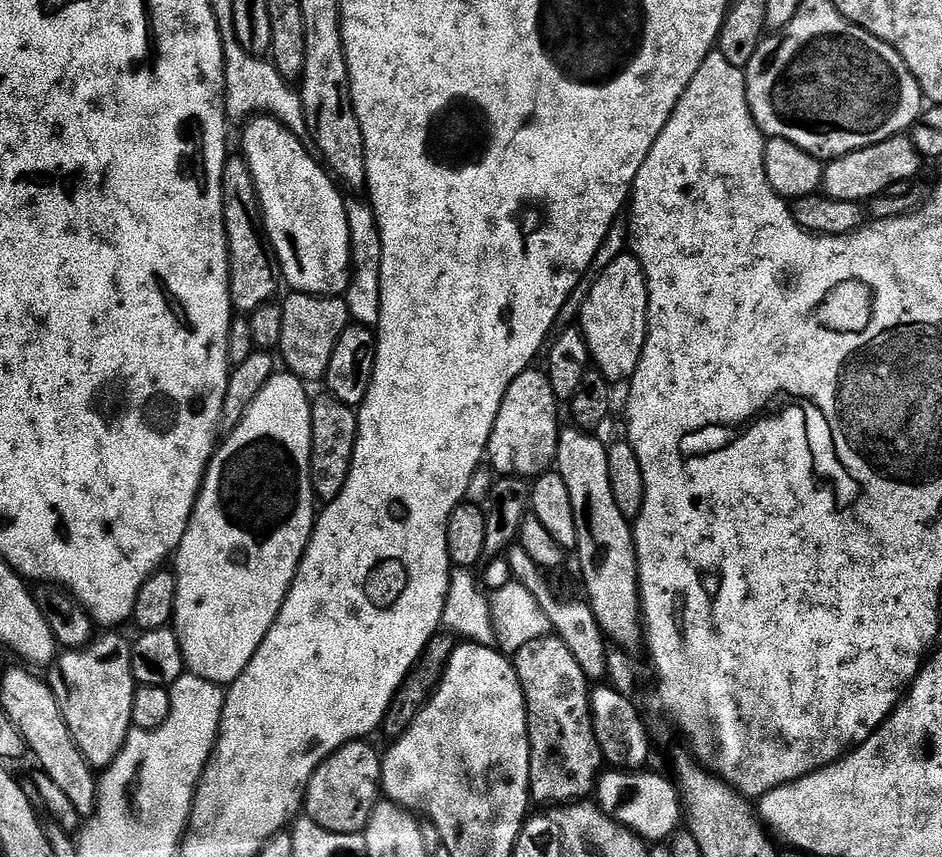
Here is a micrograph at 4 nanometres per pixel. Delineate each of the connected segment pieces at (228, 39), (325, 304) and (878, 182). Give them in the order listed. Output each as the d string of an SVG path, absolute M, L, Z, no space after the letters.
M212 8L222 35L224 52L224 76L227 78L225 104L229 121L245 121L257 112L265 112L296 135L303 135L308 128L307 109L293 85L285 79L275 64L252 53L236 33L236 12L230 8Z
M295 290L282 300L282 338L279 355L284 355L287 371L305 382L323 381L328 375L330 358L338 338L350 326L348 301L340 296L311 296L308 292Z
M908 134L891 136L869 148L839 156L824 169L823 195L831 200L854 200L868 202L871 196L887 193L890 186L903 180L912 180L919 170L922 157L916 148L913 137Z

